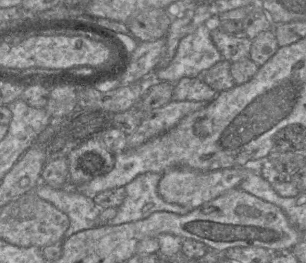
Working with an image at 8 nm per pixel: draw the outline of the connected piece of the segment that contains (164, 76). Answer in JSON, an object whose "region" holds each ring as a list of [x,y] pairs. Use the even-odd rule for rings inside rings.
{"region":[[[205,23],[182,38],[169,65],[157,68],[150,80],[175,84],[182,78],[200,77],[221,61],[222,55],[211,38],[212,28],[213,23]]]}

